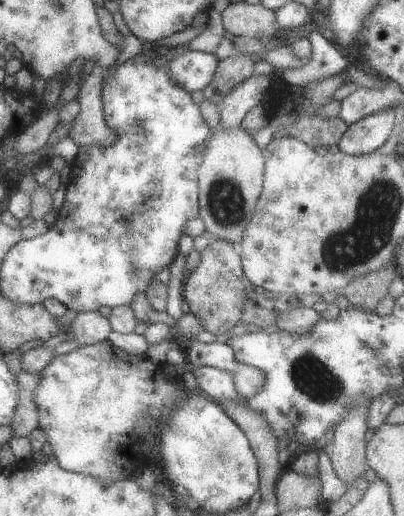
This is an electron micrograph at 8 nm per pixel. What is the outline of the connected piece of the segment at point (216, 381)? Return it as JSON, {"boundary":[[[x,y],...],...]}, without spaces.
{"boundary":[[[195,367],[193,373],[199,389],[211,400],[241,398],[234,386],[231,372],[212,367]]]}

